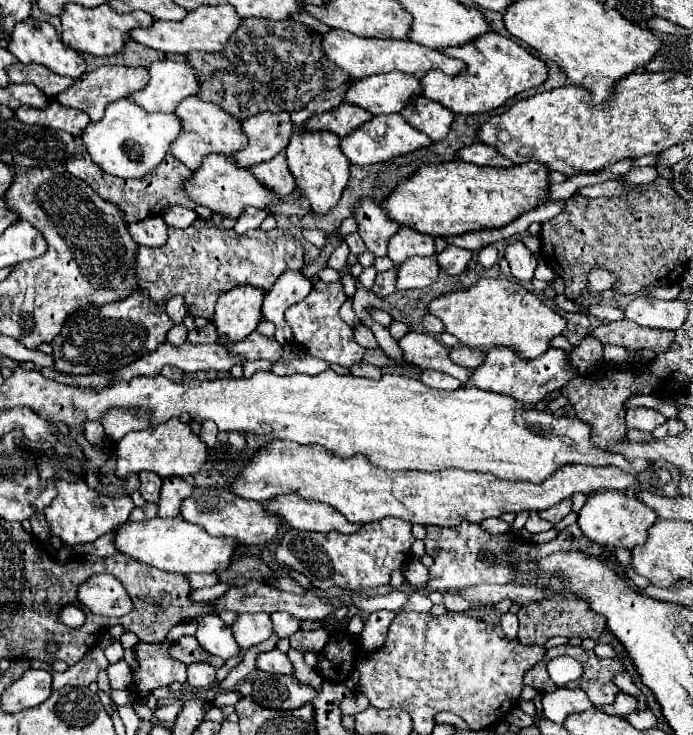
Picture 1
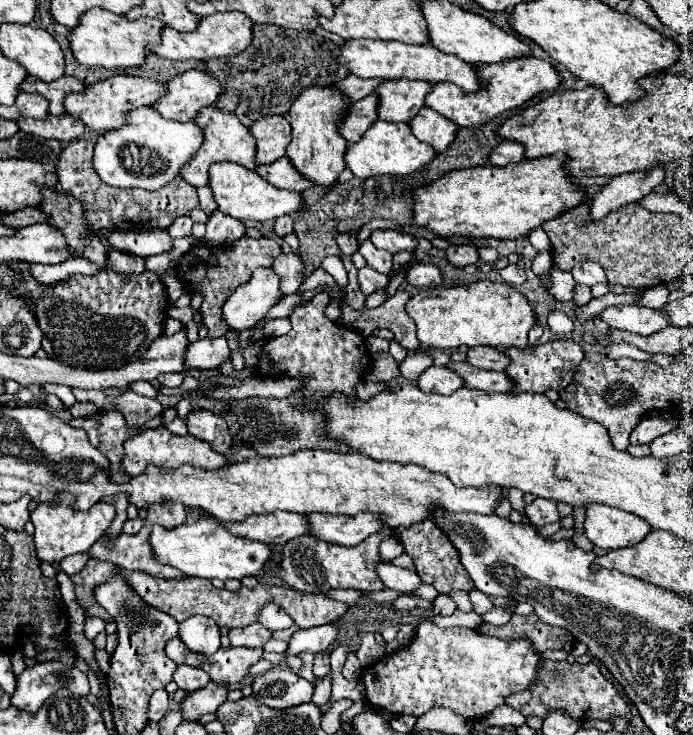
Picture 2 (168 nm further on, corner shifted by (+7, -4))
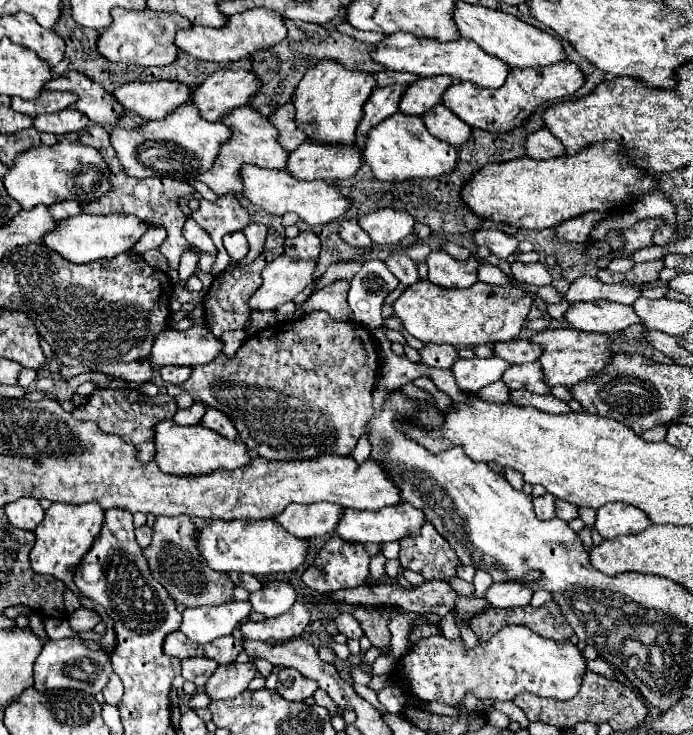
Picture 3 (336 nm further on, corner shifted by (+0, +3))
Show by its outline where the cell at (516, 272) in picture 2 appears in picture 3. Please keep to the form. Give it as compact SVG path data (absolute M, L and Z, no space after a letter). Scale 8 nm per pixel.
M513 262L511 264L511 276L519 282L525 284L535 284L535 286L547 286L551 282L551 274L547 268L539 262L535 264L523 264L523 262Z

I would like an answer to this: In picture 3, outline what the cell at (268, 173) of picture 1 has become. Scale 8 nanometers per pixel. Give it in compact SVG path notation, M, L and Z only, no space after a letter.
M311 140L303 142L287 158L287 172L297 180L343 180L351 178L361 166L361 150L357 146L325 146Z

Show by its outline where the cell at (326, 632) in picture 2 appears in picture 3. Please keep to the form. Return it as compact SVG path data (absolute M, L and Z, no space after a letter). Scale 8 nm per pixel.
M339 614L339 616L335 618L335 626L337 626L337 630L339 630L341 634L345 634L347 638L359 640L359 638L363 636L363 630L361 630L359 622L357 622L351 614Z

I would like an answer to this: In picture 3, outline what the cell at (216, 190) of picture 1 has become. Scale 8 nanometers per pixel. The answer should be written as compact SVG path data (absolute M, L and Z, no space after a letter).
M243 166L241 176L243 176L243 196L251 204L263 206L265 212L275 216L283 216L285 212L295 212L309 226L317 226L339 218L349 208L345 194L323 180L299 182L293 176L289 176L285 170L263 170L255 166Z

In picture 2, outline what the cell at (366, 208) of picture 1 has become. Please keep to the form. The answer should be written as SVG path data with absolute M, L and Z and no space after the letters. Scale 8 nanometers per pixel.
M366 239L360 245L360 253L368 261L368 265L372 269L376 269L378 273L384 273L384 275L390 275L392 273L392 255L388 251L382 251L382 249L372 247L372 241L370 239Z

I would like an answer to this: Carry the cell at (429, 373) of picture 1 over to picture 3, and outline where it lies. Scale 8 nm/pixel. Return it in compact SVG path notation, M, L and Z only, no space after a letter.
M459 358L453 366L451 372L457 380L459 390L463 392L477 392L481 388L485 388L491 382L501 380L503 372L509 368L509 364L501 358L471 358L471 360L463 360Z

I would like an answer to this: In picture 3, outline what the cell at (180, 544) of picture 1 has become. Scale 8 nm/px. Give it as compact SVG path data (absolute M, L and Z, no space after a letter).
M213 520L195 534L197 548L207 564L217 572L247 572L253 576L293 572L297 570L307 552L307 542L291 536L273 520Z

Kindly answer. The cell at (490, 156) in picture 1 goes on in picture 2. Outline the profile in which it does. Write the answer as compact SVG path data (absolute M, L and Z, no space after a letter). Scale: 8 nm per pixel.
M502 141L500 147L496 147L496 151L492 151L490 155L490 163L498 167L518 161L524 161L524 145L516 141Z

